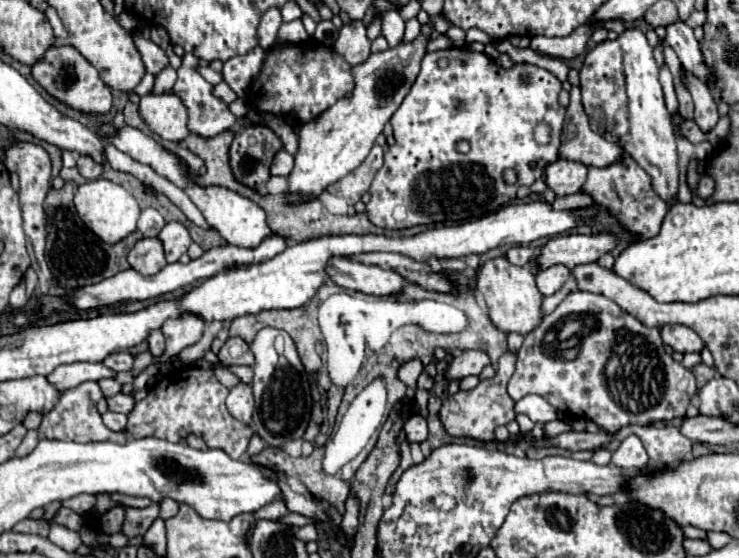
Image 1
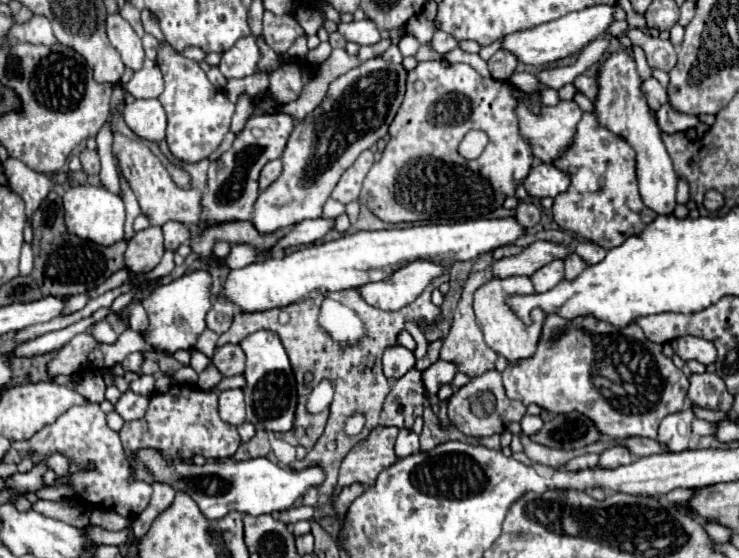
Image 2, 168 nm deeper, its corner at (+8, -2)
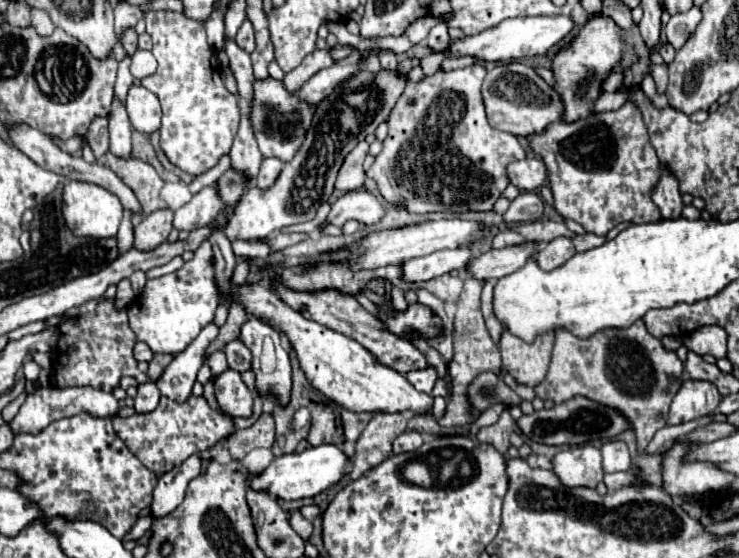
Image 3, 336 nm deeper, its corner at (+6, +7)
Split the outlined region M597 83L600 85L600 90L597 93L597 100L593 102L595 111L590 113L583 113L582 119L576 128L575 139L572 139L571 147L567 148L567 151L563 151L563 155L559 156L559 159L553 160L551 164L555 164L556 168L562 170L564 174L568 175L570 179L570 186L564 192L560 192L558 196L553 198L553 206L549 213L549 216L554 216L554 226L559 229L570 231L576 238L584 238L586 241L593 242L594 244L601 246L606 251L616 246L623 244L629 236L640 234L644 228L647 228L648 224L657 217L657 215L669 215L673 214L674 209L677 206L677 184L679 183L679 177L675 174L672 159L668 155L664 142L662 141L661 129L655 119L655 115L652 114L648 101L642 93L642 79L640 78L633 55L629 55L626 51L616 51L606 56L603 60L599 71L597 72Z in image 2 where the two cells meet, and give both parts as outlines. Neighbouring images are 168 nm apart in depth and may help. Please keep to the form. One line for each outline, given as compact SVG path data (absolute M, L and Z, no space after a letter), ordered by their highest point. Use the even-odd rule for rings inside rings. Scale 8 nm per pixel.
M624 50L613 52L606 56L597 73L600 90L596 102L593 102L597 119L609 131L622 136L636 151L639 192L644 204L657 215L673 214L677 206L679 177L675 174L672 159L662 141L657 119L642 93L642 79L637 72L633 55Z
M595 111L583 113L571 147L567 148L567 151L563 151L563 155L559 156L559 159L553 160L551 164L555 164L556 168L562 170L570 179L570 186L566 191L560 192L553 198L554 203L549 216L554 216L556 228L570 231L576 238L584 238L607 251L623 244L629 236L640 234L657 217L656 212L650 210L640 197L636 151L622 136L614 134L609 131L609 128L600 124Z

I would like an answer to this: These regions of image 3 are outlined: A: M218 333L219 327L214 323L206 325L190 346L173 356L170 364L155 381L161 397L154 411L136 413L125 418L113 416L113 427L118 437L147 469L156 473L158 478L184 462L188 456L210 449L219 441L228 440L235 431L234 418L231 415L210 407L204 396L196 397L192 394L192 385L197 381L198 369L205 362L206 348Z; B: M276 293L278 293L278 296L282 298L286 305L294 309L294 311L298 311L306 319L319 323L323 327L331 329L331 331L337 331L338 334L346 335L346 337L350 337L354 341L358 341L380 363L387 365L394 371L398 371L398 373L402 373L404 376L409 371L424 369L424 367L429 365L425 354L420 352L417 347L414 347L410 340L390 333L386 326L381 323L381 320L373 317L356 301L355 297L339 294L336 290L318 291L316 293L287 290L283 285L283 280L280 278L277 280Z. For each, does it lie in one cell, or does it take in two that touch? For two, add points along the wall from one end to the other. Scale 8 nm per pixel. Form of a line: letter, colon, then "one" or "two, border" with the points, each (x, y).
A: two, border (191, 394), (181, 401), (174, 400), (168, 396), (161, 396)
B: one

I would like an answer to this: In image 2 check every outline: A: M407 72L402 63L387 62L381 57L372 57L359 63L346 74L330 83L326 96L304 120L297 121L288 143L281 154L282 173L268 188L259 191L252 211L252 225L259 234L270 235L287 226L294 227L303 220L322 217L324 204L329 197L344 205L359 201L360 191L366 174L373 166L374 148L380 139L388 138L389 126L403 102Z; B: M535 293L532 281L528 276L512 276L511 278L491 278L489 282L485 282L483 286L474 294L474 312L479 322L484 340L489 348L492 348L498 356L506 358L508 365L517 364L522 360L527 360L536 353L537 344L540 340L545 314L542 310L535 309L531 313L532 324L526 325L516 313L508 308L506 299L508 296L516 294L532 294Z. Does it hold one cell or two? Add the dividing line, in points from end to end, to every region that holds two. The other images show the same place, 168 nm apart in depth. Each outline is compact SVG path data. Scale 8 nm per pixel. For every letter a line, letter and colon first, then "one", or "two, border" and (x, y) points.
A: two, border (371, 149), (364, 149), (341, 174), (331, 190), (331, 196)
B: one

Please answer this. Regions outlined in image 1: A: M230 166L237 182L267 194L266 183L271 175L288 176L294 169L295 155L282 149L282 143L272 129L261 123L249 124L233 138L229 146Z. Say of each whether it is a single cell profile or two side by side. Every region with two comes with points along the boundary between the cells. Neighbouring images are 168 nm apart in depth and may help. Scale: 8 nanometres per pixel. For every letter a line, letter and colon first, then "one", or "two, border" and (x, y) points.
A: two, border (281, 149), (271, 160), (269, 167), (270, 175)

